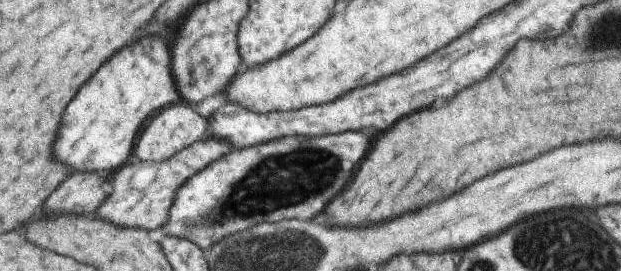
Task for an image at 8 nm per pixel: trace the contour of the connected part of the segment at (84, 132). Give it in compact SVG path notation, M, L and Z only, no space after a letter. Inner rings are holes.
M140 39L132 47L122 49L98 75L78 91L74 97L74 103L66 109L66 115L62 119L62 127L58 131L58 139L54 143L54 159L70 167L74 173L82 171L82 175L102 175L116 173L118 169L128 165L128 157L134 155L134 143L138 143L138 135L142 127L164 107L176 105L182 101L178 87L174 83L174 71L170 69L170 63L174 61L166 41L154 39Z

